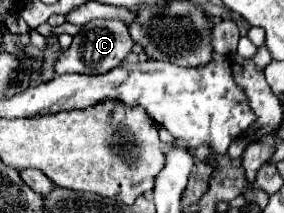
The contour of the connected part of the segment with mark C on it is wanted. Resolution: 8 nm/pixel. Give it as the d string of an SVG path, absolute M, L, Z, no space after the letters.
M91 20L81 26L79 34L73 36L73 42L67 50L59 50L59 58L55 60L55 74L65 72L85 72L85 74L101 74L109 72L109 68L115 68L121 64L127 54L133 48L133 38L129 34L129 28L121 20Z

